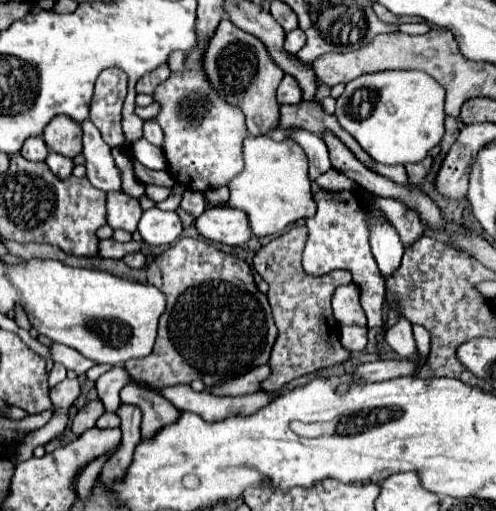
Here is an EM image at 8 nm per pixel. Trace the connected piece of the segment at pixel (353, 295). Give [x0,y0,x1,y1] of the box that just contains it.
[333,284,367,326]

